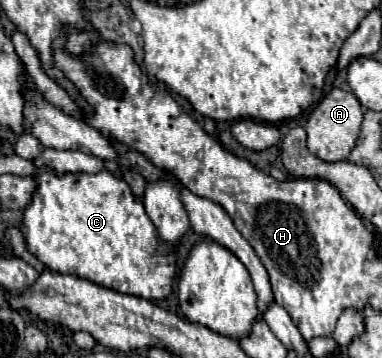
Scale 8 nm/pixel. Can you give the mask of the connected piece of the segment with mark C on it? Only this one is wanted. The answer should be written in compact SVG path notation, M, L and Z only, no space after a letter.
M46 170L36 174L34 180L36 190L22 216L22 234L26 248L52 272L72 274L98 286L146 300L160 300L170 294L172 278L176 272L174 248L158 238L156 228L148 218L142 202L134 198L130 186L124 180L116 178L108 170L102 170L98 174L56 174L52 170Z

